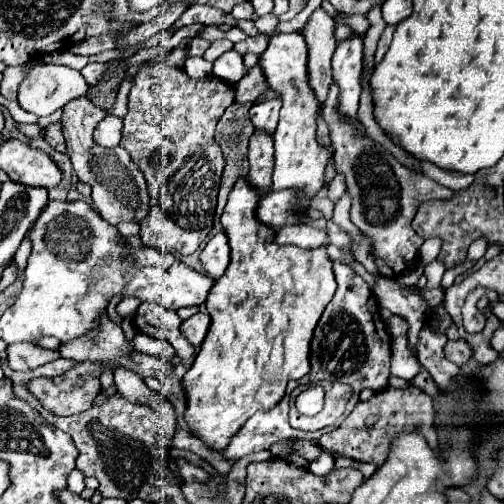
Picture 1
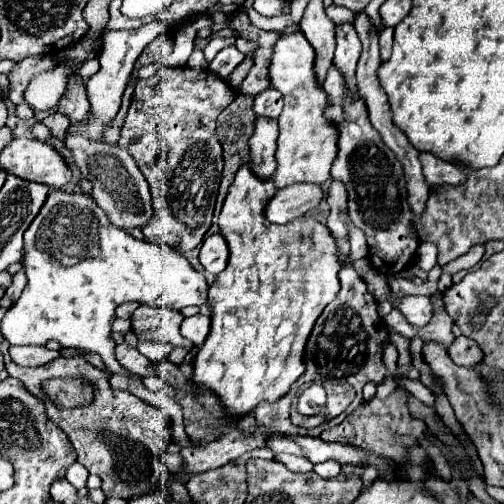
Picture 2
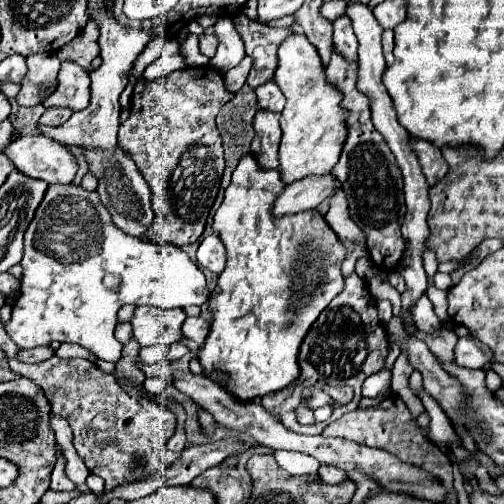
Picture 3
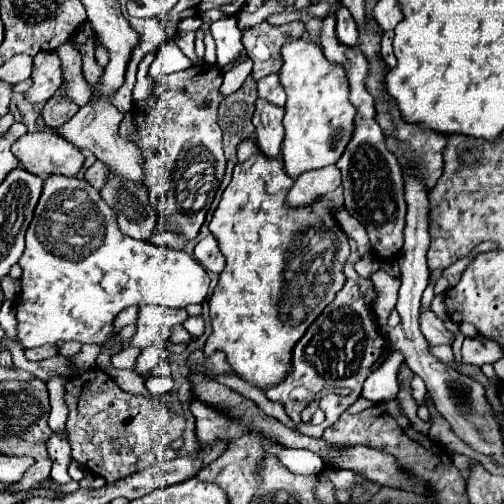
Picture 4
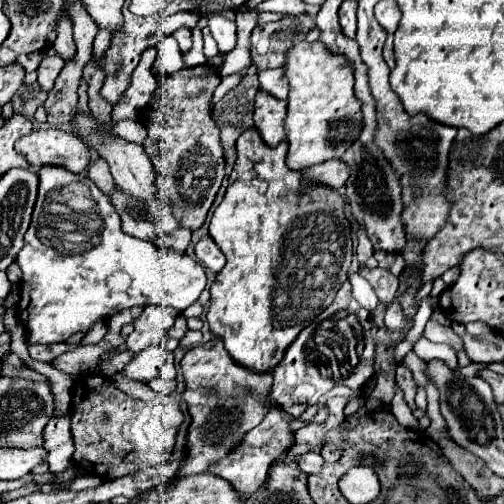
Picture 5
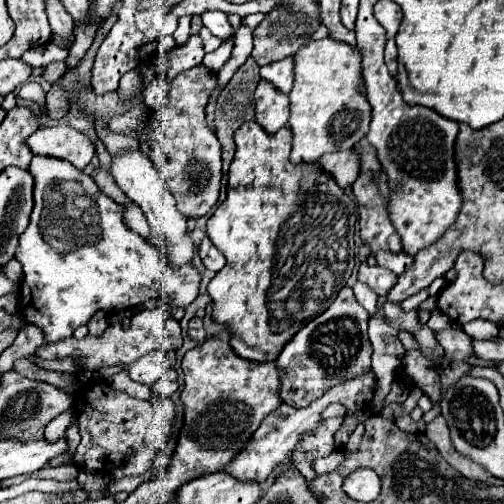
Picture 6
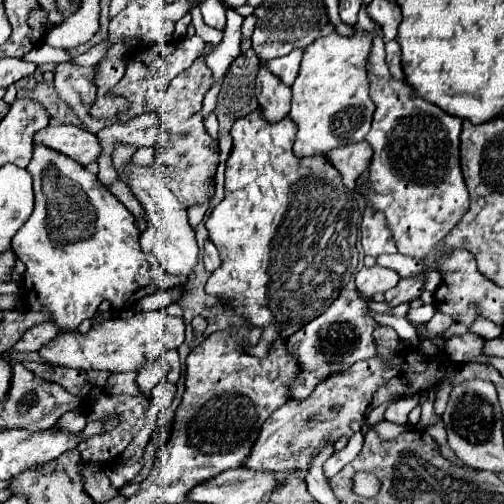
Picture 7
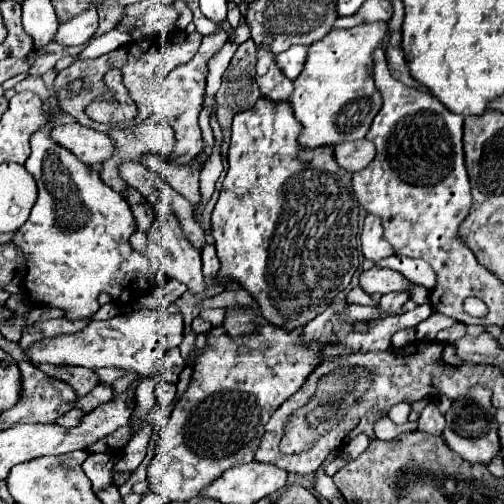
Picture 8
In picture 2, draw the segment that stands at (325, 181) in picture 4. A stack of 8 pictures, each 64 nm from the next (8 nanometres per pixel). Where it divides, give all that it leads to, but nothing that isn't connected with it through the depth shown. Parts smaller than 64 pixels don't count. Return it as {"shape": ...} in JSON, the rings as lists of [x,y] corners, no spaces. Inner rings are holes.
{"shape":[[[292,184],[288,188],[282,188],[268,200],[268,206],[264,208],[264,216],[272,224],[288,224],[304,214],[308,214],[312,208],[316,208],[322,200],[322,190],[316,184]]]}

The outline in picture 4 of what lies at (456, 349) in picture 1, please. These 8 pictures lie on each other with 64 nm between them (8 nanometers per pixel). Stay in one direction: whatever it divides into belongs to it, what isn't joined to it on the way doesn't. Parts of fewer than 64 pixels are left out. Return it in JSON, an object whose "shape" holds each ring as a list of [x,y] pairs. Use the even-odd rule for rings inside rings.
{"shape":[[[464,338],[462,364],[482,366],[482,364],[494,364],[498,358],[502,358],[498,344],[492,344],[492,342],[486,344],[480,338]]]}

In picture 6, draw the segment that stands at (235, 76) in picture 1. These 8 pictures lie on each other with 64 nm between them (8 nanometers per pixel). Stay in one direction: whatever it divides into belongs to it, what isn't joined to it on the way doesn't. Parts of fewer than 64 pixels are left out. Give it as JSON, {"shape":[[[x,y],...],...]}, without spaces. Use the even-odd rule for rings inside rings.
{"shape":[[[208,10],[202,14],[202,20],[204,20],[204,26],[216,36],[220,38],[222,42],[228,42],[232,40],[234,36],[234,28],[230,26],[228,18],[224,12],[218,12],[218,10]]]}

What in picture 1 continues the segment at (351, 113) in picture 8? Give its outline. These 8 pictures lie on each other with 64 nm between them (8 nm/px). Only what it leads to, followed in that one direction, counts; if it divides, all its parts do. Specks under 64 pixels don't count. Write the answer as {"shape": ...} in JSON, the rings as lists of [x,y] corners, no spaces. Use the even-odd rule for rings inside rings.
{"shape":[[[274,34],[270,38],[268,48],[260,54],[258,64],[268,86],[282,94],[282,110],[280,122],[274,132],[274,174],[272,174],[272,190],[292,188],[296,192],[304,192],[298,198],[298,222],[308,222],[308,210],[314,196],[324,186],[324,168],[330,160],[330,152],[322,148],[316,140],[316,96],[312,96],[312,88],[308,88],[308,74],[304,72],[304,60],[308,60],[308,48],[300,34]]]}

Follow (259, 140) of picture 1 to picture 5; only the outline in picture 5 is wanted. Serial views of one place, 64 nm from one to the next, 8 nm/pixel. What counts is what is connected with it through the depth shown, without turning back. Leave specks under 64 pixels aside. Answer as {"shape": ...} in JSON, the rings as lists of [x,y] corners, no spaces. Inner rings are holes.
{"shape":[[[264,92],[256,94],[256,110],[254,110],[254,128],[260,132],[264,144],[276,148],[286,138],[284,128],[286,102],[272,100],[272,96],[264,96]]]}

